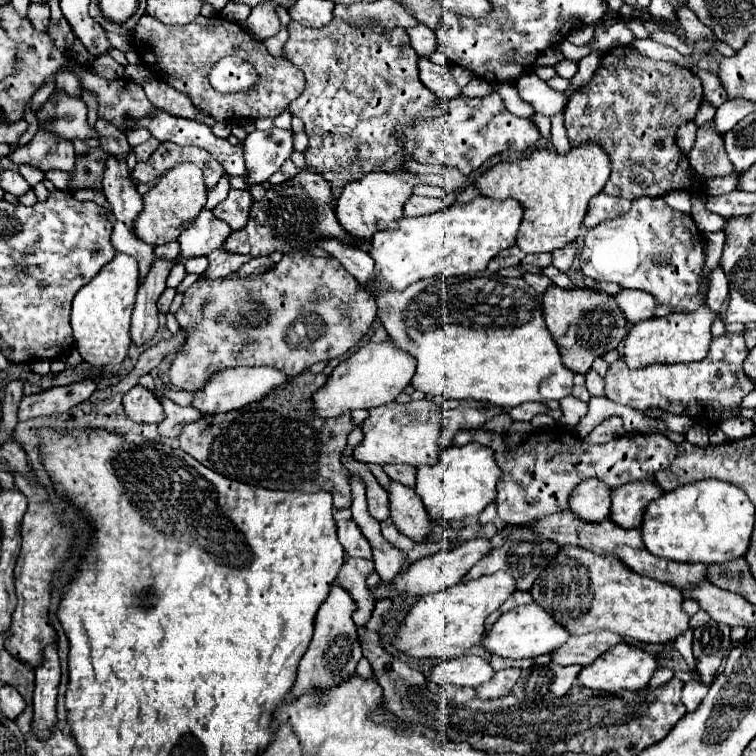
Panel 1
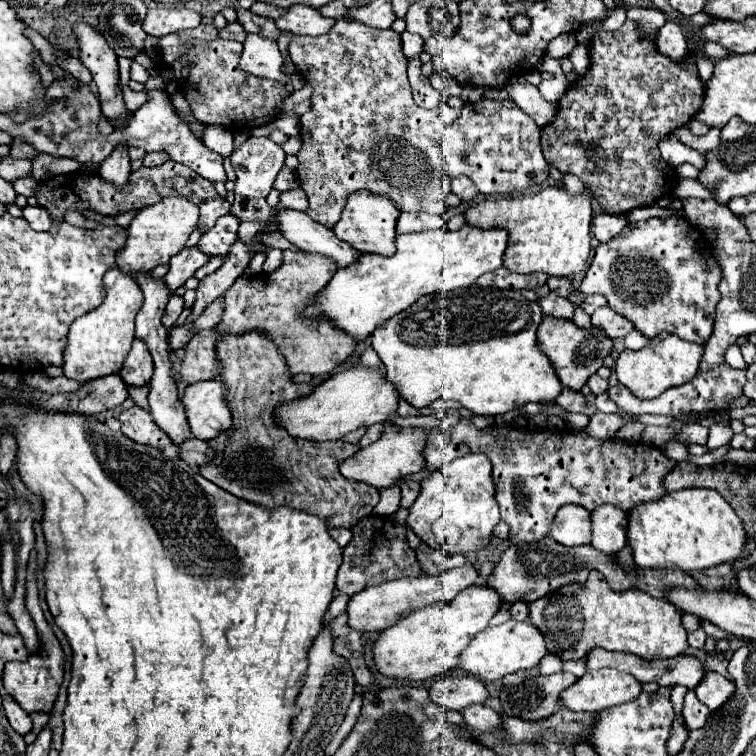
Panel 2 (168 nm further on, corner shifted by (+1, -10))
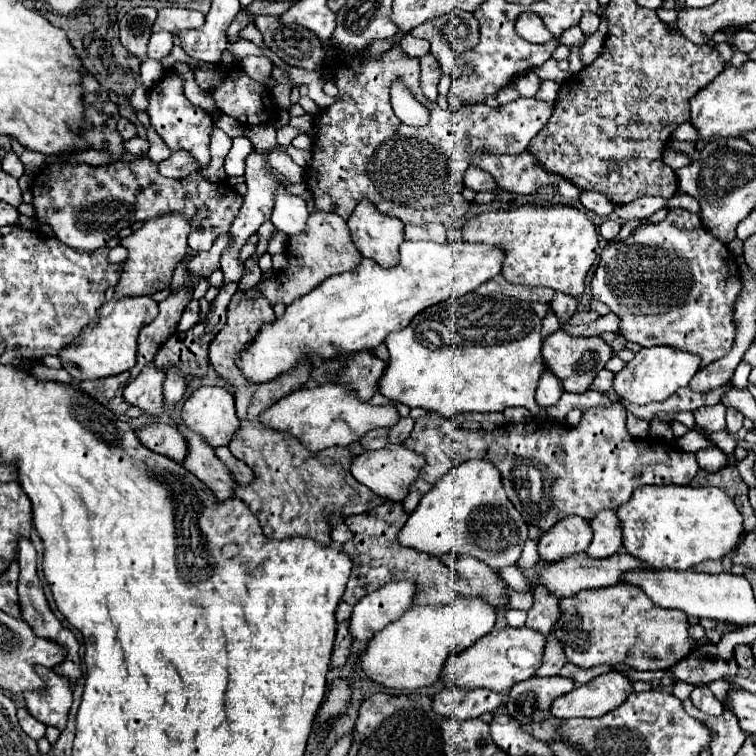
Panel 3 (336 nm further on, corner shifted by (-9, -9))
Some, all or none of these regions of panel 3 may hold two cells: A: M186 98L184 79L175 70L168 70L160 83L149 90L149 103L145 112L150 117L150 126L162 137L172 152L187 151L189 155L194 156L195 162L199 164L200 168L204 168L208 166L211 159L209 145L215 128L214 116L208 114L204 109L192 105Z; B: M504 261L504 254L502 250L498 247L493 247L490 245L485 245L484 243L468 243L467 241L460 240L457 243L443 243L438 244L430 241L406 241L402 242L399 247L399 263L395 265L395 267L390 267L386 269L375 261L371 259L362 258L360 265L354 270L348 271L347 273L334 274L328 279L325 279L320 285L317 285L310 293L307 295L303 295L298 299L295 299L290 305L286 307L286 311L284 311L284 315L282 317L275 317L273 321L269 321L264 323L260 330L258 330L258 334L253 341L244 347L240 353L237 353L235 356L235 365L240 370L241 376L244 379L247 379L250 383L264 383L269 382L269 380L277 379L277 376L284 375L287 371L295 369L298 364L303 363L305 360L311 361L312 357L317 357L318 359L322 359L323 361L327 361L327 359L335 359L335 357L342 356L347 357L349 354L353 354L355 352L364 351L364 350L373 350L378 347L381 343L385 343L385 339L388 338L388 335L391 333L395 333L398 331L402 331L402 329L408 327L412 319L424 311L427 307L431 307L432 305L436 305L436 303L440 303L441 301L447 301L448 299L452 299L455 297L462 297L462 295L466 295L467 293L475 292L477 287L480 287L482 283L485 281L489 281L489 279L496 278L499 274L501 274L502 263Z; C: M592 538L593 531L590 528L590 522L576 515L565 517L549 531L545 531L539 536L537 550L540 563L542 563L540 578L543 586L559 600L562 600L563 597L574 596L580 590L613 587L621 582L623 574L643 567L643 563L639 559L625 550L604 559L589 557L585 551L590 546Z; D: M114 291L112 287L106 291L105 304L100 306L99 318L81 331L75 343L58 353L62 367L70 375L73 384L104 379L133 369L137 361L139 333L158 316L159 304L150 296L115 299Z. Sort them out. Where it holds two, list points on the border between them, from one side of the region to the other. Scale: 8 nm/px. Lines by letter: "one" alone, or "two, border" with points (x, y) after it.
A: one
B: one
C: two, border (584, 552), (577, 552), (562, 560), (542, 563)
D: one

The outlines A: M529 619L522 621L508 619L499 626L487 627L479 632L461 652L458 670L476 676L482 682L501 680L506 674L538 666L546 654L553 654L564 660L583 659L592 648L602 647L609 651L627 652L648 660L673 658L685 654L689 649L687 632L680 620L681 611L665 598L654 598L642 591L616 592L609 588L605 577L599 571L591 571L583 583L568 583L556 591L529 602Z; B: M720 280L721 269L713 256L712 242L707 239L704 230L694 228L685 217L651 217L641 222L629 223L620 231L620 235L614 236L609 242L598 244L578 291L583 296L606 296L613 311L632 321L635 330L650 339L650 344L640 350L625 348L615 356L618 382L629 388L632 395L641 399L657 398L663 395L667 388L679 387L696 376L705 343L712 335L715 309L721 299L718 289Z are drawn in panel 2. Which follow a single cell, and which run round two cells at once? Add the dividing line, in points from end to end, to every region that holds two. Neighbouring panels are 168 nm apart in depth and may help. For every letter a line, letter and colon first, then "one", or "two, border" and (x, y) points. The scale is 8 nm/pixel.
A: two, border (529, 619), (543, 635), (545, 646), (549, 652)
B: two, border (650, 339), (661, 332), (670, 332), (682, 339), (704, 344)

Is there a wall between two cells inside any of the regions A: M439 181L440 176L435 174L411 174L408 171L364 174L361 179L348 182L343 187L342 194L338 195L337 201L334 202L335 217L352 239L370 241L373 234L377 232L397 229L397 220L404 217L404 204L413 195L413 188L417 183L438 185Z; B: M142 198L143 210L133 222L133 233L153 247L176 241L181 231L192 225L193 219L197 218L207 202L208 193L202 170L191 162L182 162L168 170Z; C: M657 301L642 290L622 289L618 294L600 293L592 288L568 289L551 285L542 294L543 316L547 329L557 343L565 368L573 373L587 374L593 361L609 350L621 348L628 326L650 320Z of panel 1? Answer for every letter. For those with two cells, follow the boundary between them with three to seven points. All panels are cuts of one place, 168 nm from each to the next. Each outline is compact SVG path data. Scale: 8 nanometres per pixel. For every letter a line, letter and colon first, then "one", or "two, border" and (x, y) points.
A: one
B: one
C: two, border (614, 296), (613, 300), (628, 325)

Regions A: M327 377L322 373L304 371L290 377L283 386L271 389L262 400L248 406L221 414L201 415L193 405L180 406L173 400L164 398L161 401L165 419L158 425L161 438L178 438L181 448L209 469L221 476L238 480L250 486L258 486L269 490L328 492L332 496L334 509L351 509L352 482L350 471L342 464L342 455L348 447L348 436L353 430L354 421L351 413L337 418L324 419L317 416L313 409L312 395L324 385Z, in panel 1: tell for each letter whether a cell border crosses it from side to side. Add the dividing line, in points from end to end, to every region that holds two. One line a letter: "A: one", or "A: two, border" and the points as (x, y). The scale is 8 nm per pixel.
A: two, border (202, 416), (187, 424), (178, 437)

